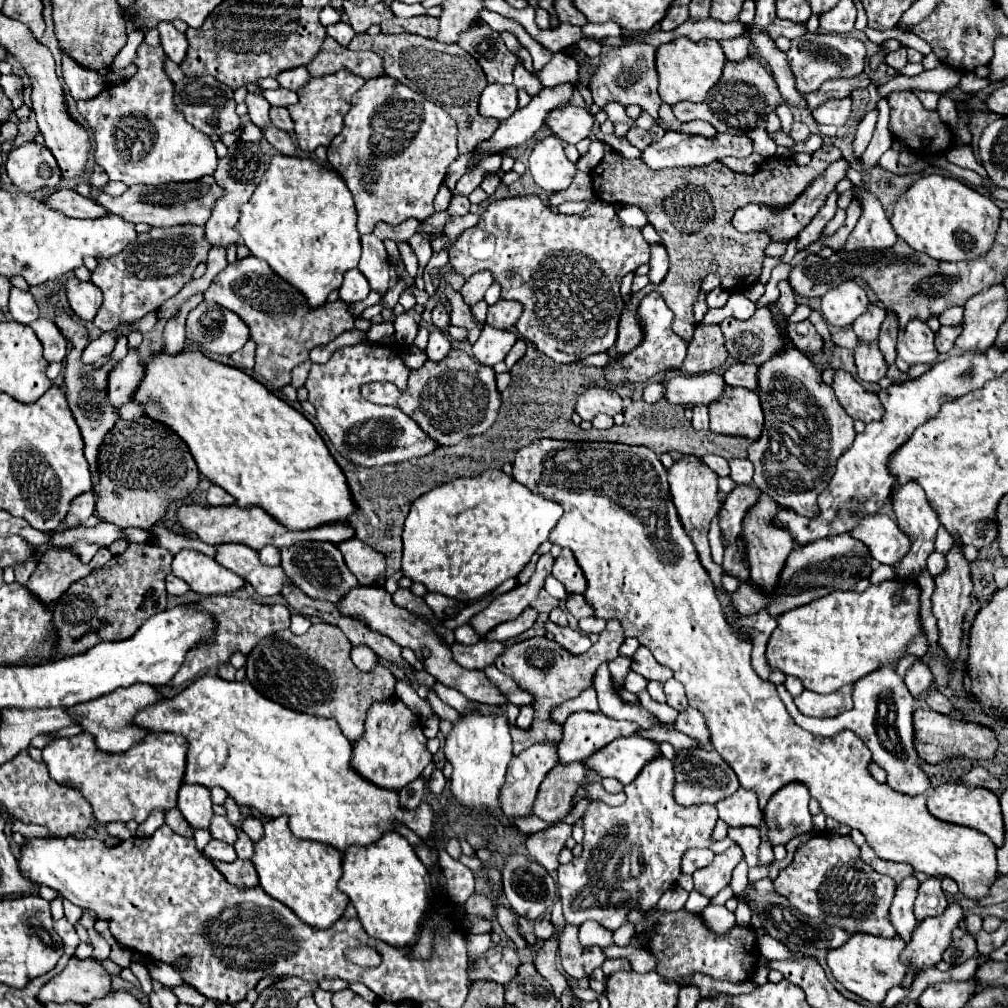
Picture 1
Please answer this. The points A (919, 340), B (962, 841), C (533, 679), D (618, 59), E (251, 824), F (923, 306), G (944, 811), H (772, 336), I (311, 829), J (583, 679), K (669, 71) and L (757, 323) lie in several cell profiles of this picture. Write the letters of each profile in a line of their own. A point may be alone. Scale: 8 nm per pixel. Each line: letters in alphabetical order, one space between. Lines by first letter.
A
B
C J
D
E
F
G
H L
I
K

